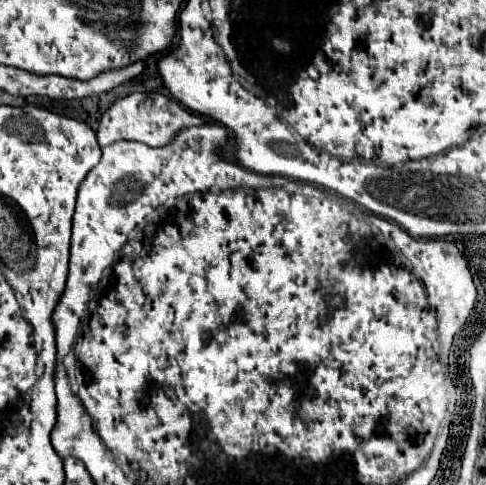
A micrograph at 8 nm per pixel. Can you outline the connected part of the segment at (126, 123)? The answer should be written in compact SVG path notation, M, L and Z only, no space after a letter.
M130 93L128 97L118 99L100 119L100 127L96 131L100 147L112 145L120 139L128 141L140 141L150 147L162 147L164 143L170 143L178 131L194 125L206 123L200 115L190 113L182 103L178 103L172 97L166 97L162 93Z

